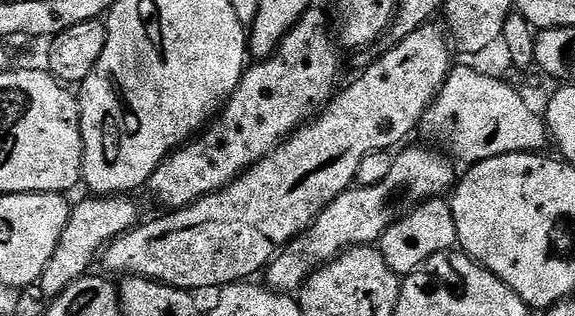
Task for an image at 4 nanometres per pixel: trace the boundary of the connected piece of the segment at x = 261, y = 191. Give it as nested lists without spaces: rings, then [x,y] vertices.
[[[431,22],[425,24],[420,30],[416,30],[412,34],[408,34],[408,38],[404,38],[404,42],[395,44],[385,49],[379,60],[375,59],[367,68],[361,69],[357,73],[358,77],[347,83],[345,87],[339,91],[338,95],[314,117],[313,120],[297,128],[287,140],[282,141],[276,150],[272,150],[266,157],[264,157],[259,164],[253,164],[248,171],[243,172],[237,180],[234,180],[226,188],[222,188],[219,192],[213,192],[207,196],[201,196],[196,202],[186,204],[182,208],[175,208],[167,211],[166,216],[158,216],[155,220],[139,223],[137,228],[133,228],[130,232],[125,232],[123,236],[117,236],[111,244],[107,244],[100,256],[100,264],[107,268],[105,271],[122,272],[121,274],[133,274],[136,276],[143,276],[149,280],[155,280],[161,284],[167,284],[173,288],[184,288],[187,290],[199,290],[198,288],[214,288],[213,290],[221,290],[227,284],[237,284],[239,282],[249,281],[251,278],[263,271],[269,265],[270,261],[290,243],[295,240],[303,230],[310,227],[310,223],[316,219],[324,209],[333,202],[337,196],[344,194],[358,179],[358,171],[360,170],[360,162],[364,162],[364,158],[368,158],[368,154],[373,152],[385,152],[387,150],[394,150],[399,147],[422,123],[422,117],[430,109],[430,103],[438,96],[439,90],[445,86],[446,79],[452,67],[450,61],[450,52],[452,53],[452,44],[448,39],[448,32],[441,23]]]

